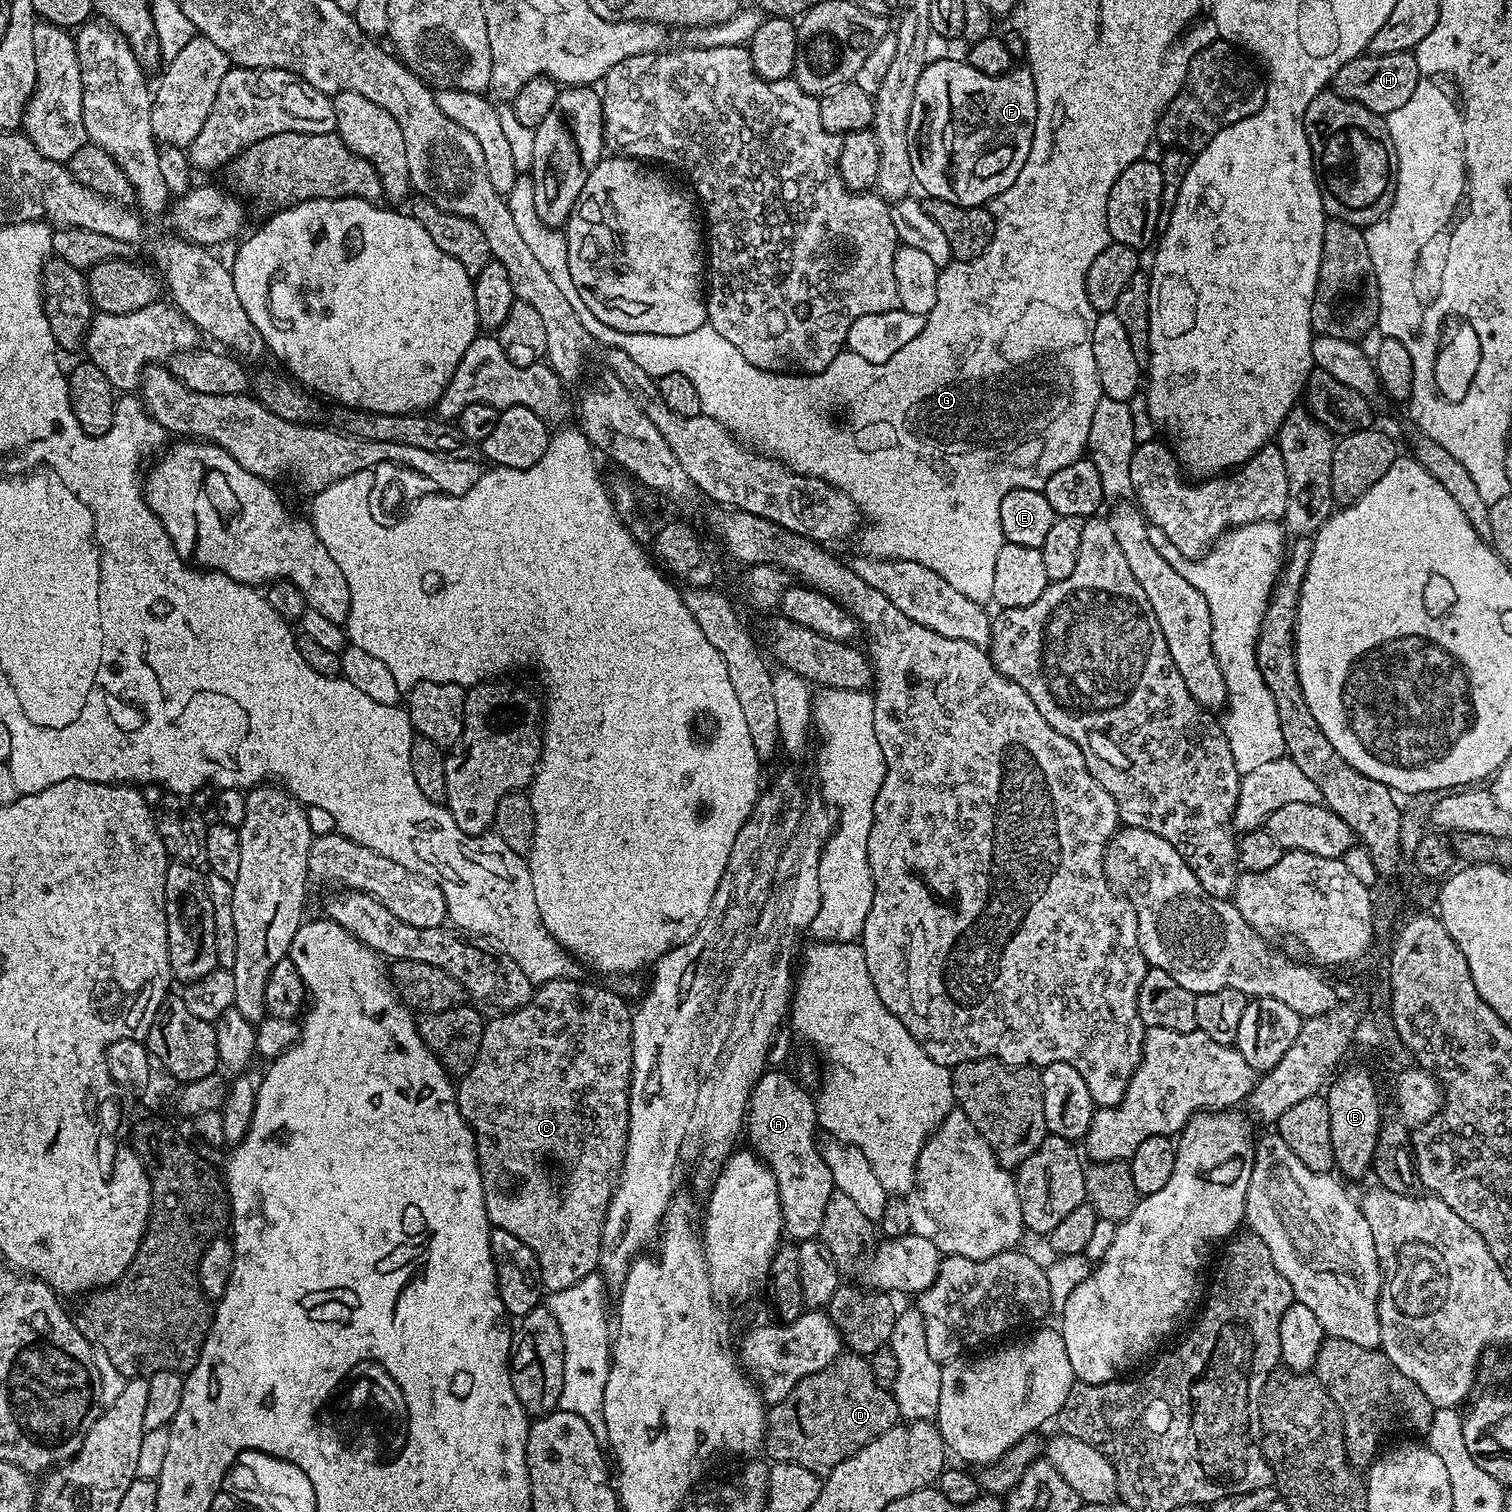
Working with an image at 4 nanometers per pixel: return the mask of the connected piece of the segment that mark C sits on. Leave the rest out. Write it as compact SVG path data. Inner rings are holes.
M583 979L551 980L539 985L532 993L532 1001L513 1012L497 1015L497 1020L489 1019L484 1025L482 1047L478 1049L478 1058L474 1058L474 1066L470 1066L467 1074L459 1077L456 1090L456 1101L460 1107L462 1118L472 1130L476 1138L476 1157L480 1163L482 1186L486 1198L486 1214L493 1228L507 1230L521 1242L526 1242L530 1250L534 1250L534 1258L538 1258L538 1266L542 1270L542 1282L548 1292L566 1290L566 1286L574 1286L574 1282L582 1282L591 1272L600 1266L600 1243L602 1242L602 1226L608 1203L612 1201L612 1190L616 1187L618 1169L624 1159L624 1147L628 1141L628 1087L632 1077L632 1013L633 1009L616 992L608 988L599 988L596 984L583 984ZM547 1160L557 1160L564 1171L564 1185L556 1196L556 1184L548 1176L540 1172L532 1172L528 1176L528 1185L517 1196L510 1196L505 1185L504 1175L508 1168L528 1168L532 1163L544 1164Z

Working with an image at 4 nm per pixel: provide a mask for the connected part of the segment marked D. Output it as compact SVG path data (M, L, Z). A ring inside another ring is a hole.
M857 1352L842 1354L833 1364L826 1365L822 1370L802 1378L782 1402L771 1405L766 1412L763 1451L768 1451L773 1461L785 1460L798 1466L806 1466L806 1470L817 1474L827 1474L838 1466L838 1462L846 1462L862 1446L874 1442L886 1430L890 1430L901 1419L898 1402L889 1389L878 1386L869 1361Z

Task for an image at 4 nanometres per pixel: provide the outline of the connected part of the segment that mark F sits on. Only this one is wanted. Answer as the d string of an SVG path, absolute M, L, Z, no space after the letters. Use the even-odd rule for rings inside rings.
M936 60L924 65L922 76L918 78L918 84L914 86L914 102L910 106L910 122L908 123L908 144L912 147L912 165L914 166L913 181L924 191L924 194L933 196L946 202L954 202L958 206L978 208L987 205L998 194L1010 190L1014 186L1014 178L1022 170L1022 166L1028 161L1030 146L1034 138L1034 126L1038 114L1038 102L1036 101L1036 87L1031 71L1024 66L1013 67L1007 76L993 76L991 78L974 78L972 67L966 62L955 64L952 60Z

